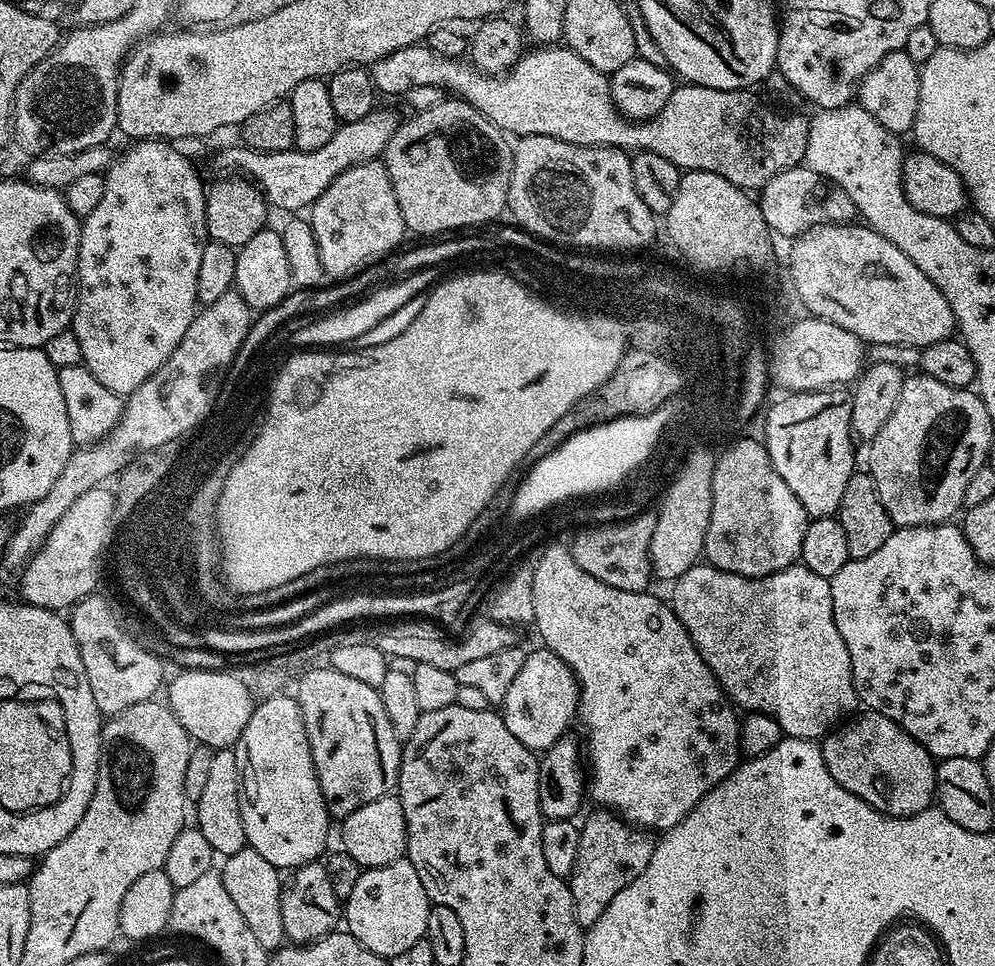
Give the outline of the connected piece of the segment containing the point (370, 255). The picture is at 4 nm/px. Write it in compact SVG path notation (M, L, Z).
M371 160L338 174L312 205L310 223L314 242L318 242L322 270L332 282L348 280L366 271L371 264L391 257L406 237L402 210L398 210L390 174L380 160Z

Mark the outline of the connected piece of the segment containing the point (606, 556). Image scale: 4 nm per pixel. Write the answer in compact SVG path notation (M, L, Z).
M645 510L628 520L581 527L570 543L574 562L578 562L590 578L598 578L598 582L606 582L606 586L631 592L645 591L649 587L648 579L654 576L650 562L650 538L654 538L655 525L655 511Z

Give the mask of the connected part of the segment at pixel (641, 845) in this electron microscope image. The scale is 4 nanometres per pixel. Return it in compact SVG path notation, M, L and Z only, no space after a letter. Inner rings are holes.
M596 810L582 820L580 845L578 846L578 862L574 862L574 870L570 877L572 889L572 909L581 929L587 930L602 918L602 910L610 906L614 894L618 890L626 890L638 874L646 870L646 862L650 862L650 854L654 840L645 829L635 827L627 820L621 820L612 810Z

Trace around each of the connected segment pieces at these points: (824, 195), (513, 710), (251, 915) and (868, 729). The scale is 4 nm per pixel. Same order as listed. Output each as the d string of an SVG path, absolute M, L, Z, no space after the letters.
M806 166L787 168L774 174L774 178L759 189L758 203L766 226L777 237L795 238L820 224L846 224L857 215L854 202L850 202L850 194L846 194L842 186Z
M537 646L533 652L529 651L525 655L522 670L518 670L514 682L510 682L510 690L506 690L502 705L502 715L506 726L510 726L510 734L514 734L522 746L543 754L571 729L568 727L577 719L579 707L580 685L570 666L566 666L558 654Z
M245 846L238 850L238 854L227 857L223 861L224 868L219 869L221 880L226 891L230 894L231 901L238 906L251 933L258 938L258 942L269 950L275 950L285 943L284 931L282 930L282 902L280 894L282 891L281 873L262 854L258 854L253 848Z
M861 711L823 737L820 749L830 778L874 810L887 816L913 816L933 807L937 761L890 718Z

